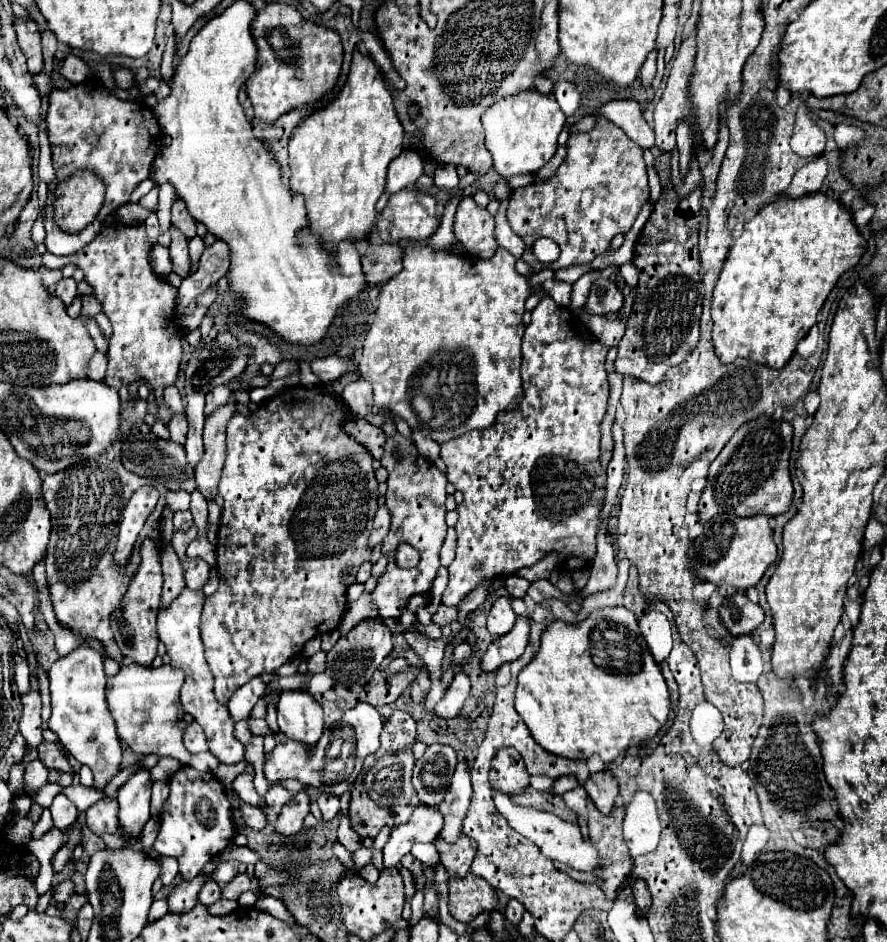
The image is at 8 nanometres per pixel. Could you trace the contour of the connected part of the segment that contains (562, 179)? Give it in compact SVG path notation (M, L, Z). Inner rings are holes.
M601 118L587 134L571 134L567 146L569 152L549 182L517 188L509 196L507 220L527 246L521 258L535 272L591 264L595 256L609 248L615 234L629 232L643 202L649 198L643 148L609 120ZM539 236L557 242L561 248L559 260L543 264L533 256L531 246Z

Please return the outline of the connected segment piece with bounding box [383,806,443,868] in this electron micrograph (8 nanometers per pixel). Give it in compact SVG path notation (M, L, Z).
M417 806L407 824L391 830L391 838L383 850L385 868L397 868L415 842L433 842L441 828L443 818L435 806Z

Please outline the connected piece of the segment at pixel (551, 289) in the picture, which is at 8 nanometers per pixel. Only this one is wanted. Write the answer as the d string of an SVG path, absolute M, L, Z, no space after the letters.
M552 279L547 280L543 284L539 284L538 286L551 297L558 297L558 300L554 300L558 306L567 307L570 304L572 292L571 284Z

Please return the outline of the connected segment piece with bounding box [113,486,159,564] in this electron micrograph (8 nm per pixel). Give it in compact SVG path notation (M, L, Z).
M145 486L141 490L137 490L137 494L131 496L129 506L123 512L123 522L119 526L117 550L113 554L119 564L125 564L129 560L129 554L137 540L137 534L143 528L143 522L147 520L147 516L153 512L157 498L159 498L159 492L151 486Z

